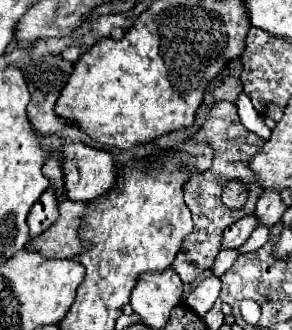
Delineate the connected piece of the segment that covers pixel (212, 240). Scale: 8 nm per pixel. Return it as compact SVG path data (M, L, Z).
M220 102L220 104L214 104L214 108L210 110L208 114L208 120L204 122L204 126L192 134L192 136L186 136L184 140L180 140L178 144L182 142L206 142L212 146L214 150L214 158L212 158L212 166L206 170L206 172L194 172L190 176L190 180L184 184L184 198L186 198L186 204L192 212L192 220L194 220L194 230L192 234L188 234L184 240L182 240L182 248L176 256L176 260L172 262L172 268L174 272L180 276L180 280L184 284L196 284L214 264L216 260L216 254L220 252L220 236L224 232L226 226L234 224L238 218L250 214L252 210L248 206L240 208L240 210L228 210L222 202L220 202L220 192L222 192L222 186L228 182L228 180L244 180L248 184L252 184L252 170L248 168L252 156L256 156L256 152L260 152L262 144L266 142L264 138L260 138L258 134L246 130L238 118L238 112L236 112L236 104L232 102Z

